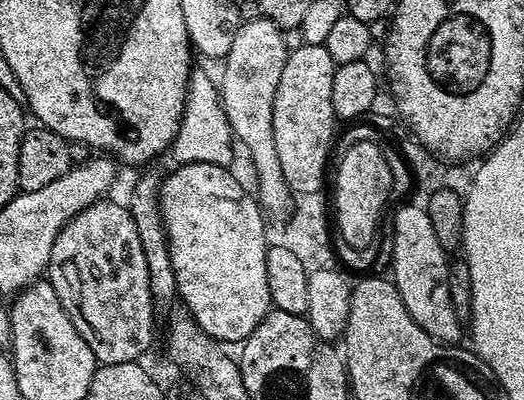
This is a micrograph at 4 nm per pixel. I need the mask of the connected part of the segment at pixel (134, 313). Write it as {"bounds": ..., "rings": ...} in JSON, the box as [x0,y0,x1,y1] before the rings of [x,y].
{"bounds":[46,200,157,365],"rings":[[[111,200],[95,201],[63,228],[61,235],[57,235],[57,243],[53,243],[46,271],[53,291],[57,291],[57,299],[61,299],[61,307],[65,307],[99,365],[140,360],[153,341],[157,314],[150,291],[147,260],[133,217],[128,206]]]}

